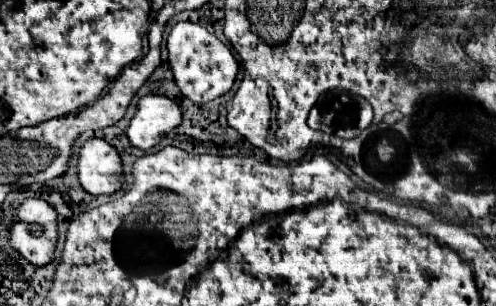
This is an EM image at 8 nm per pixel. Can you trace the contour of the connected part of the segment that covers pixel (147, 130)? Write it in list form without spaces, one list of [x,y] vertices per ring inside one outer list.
[[[148,94],[140,98],[138,110],[128,124],[126,134],[132,146],[148,150],[156,146],[180,122],[182,122],[182,112],[174,100],[158,94]]]

